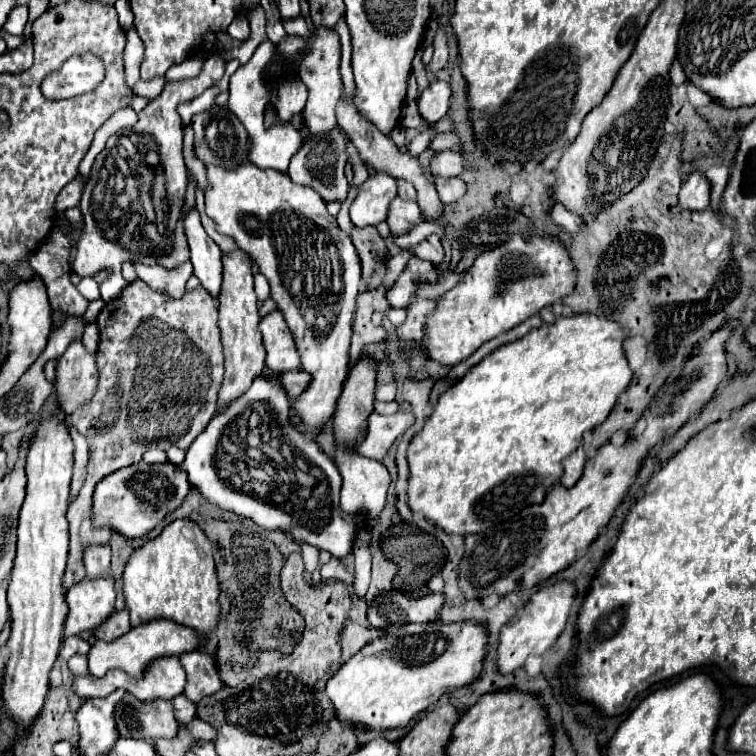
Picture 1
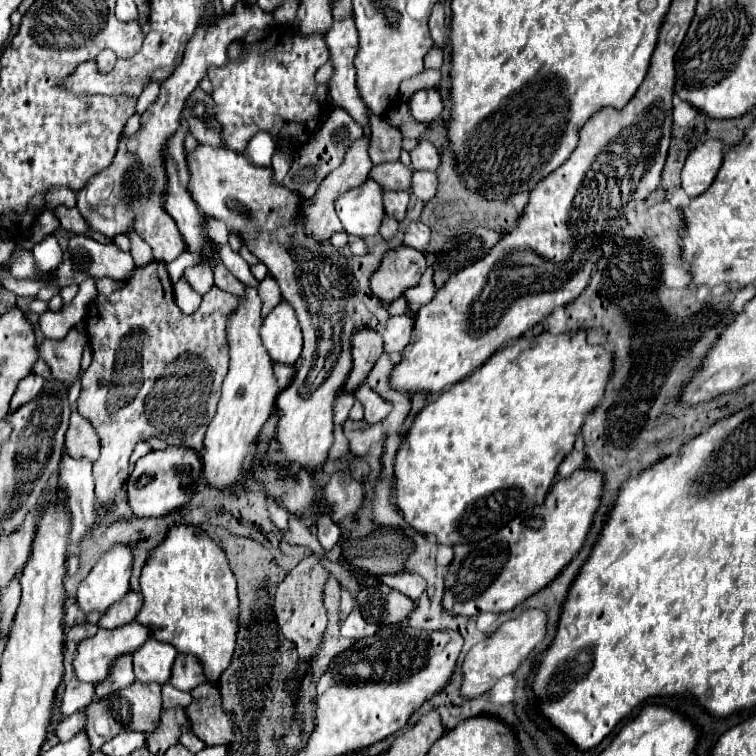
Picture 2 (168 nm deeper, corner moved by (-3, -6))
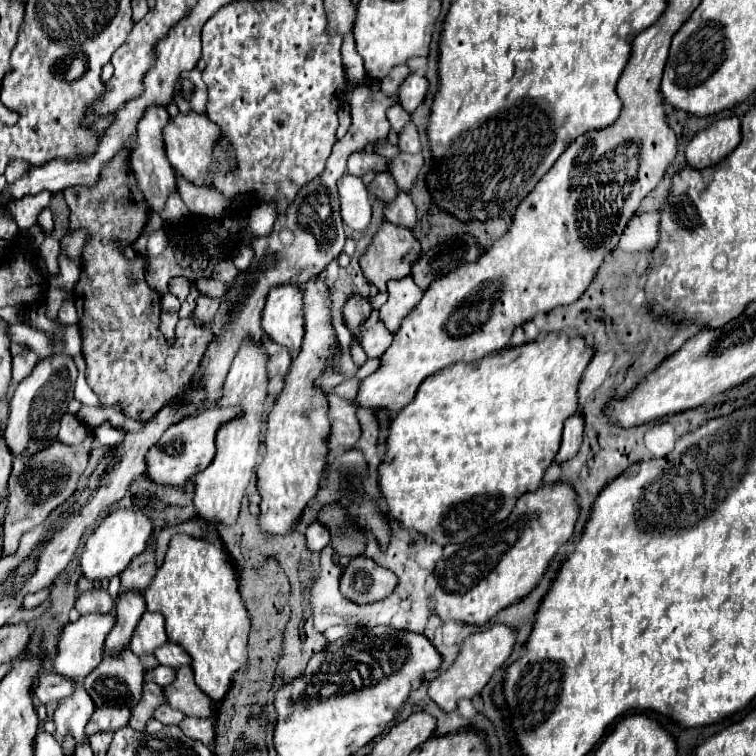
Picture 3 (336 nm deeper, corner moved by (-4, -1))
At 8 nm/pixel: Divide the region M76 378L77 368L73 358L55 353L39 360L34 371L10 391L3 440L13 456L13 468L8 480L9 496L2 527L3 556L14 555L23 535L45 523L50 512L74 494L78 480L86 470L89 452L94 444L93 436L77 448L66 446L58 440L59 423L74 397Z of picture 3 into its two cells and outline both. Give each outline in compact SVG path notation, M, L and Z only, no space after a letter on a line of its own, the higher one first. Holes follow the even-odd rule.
M55 353L39 360L34 371L19 385L12 387L8 397L9 415L3 426L3 440L13 458L34 456L58 440L59 423L74 397L76 378L77 368L73 358Z
M93 436L83 446L72 448L55 440L50 448L45 448L31 457L13 458L13 468L8 480L9 496L3 519L3 556L14 555L19 549L23 535L45 523L50 512L64 503L76 490L78 480L86 470L89 452L93 446Z

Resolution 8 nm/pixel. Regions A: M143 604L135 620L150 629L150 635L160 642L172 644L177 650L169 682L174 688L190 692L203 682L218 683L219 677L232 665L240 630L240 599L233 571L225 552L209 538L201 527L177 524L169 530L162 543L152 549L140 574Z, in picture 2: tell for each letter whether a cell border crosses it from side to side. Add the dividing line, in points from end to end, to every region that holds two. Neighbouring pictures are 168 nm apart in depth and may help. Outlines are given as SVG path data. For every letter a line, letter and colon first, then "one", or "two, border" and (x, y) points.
A: two, border (178, 653), (194, 655), (207, 680)

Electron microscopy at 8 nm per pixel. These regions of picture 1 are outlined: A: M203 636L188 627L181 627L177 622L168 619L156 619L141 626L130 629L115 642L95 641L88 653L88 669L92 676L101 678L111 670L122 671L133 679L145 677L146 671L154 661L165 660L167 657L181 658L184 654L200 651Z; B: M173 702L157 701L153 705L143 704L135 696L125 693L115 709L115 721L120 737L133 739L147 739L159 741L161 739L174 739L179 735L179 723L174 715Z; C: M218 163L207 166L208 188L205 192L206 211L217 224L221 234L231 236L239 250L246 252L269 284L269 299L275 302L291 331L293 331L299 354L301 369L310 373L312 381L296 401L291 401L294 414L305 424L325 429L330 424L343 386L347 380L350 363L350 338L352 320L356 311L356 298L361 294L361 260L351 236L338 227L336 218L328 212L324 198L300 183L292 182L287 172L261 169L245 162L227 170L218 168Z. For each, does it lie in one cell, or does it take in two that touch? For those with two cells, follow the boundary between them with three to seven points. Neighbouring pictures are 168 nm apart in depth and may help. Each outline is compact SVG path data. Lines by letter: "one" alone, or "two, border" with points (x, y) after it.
A: one
B: one
C: one

